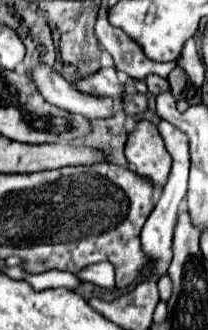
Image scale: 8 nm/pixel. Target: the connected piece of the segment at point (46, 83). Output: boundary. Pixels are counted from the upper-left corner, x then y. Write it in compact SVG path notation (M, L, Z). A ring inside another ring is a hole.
M39 64L31 76L33 76L41 96L49 104L59 106L67 112L81 114L89 120L101 120L101 118L111 118L119 108L119 104L113 98L91 96L91 94L83 94L83 92L75 90L75 86L71 86L51 66Z

